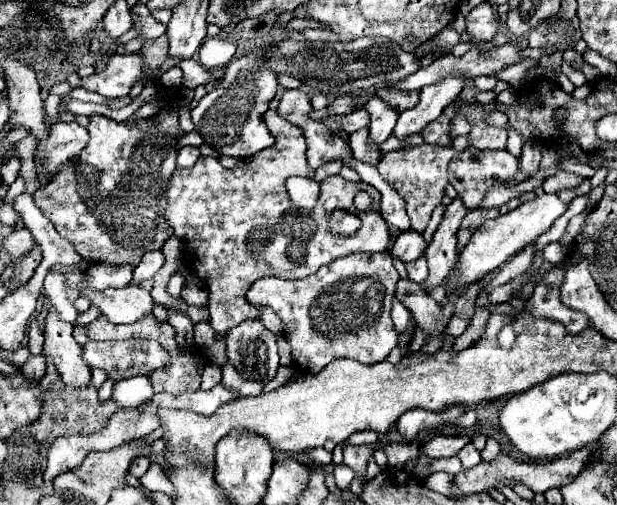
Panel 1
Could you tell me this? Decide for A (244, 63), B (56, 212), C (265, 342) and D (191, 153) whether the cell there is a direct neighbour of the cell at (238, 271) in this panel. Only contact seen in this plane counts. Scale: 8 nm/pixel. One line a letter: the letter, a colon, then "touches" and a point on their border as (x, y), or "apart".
A: touches (269, 131)
B: touches (166, 203)
C: touches (239, 324)
D: touches (191, 166)

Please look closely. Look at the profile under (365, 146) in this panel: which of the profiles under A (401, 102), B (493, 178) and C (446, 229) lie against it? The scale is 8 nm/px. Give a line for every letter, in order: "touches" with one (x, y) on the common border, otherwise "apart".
A: apart
B: apart
C: apart

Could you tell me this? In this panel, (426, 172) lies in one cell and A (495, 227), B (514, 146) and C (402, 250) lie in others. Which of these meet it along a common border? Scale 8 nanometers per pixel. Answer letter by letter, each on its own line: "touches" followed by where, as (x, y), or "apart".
A: apart
B: apart
C: touches (416, 230)

